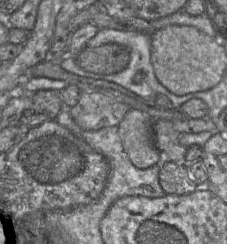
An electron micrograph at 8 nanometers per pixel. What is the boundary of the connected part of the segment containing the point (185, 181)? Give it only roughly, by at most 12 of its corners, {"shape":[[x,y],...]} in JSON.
{"shape":[[163,159],[159,184],[165,194],[199,187],[185,163]]}

